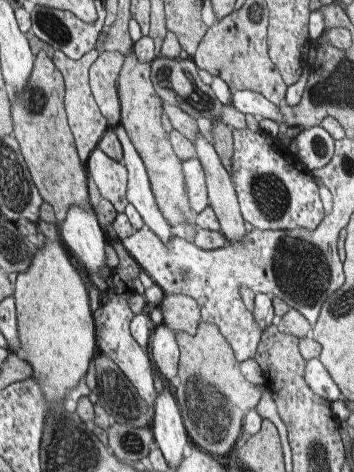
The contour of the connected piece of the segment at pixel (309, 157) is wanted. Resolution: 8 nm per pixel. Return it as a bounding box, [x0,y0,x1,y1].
[296,125,336,171]

